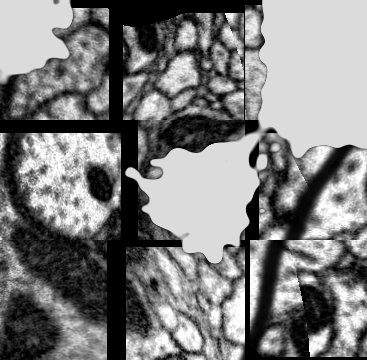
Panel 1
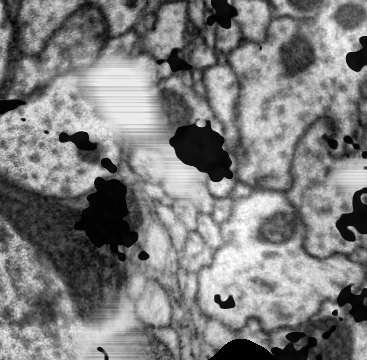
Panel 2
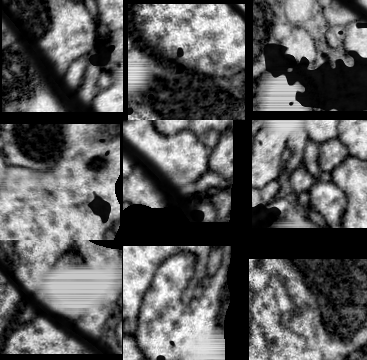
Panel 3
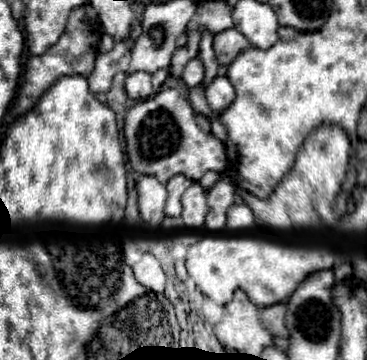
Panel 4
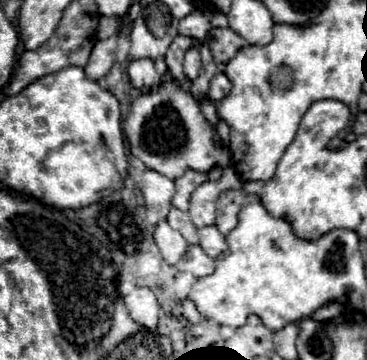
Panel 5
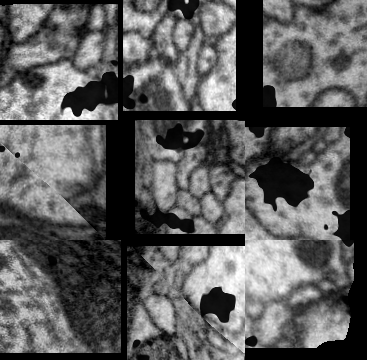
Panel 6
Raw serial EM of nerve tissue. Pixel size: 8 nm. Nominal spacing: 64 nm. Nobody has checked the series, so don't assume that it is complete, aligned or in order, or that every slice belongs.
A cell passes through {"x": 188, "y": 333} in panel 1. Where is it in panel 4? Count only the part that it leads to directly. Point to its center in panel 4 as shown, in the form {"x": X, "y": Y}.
{"x": 150, "y": 272}

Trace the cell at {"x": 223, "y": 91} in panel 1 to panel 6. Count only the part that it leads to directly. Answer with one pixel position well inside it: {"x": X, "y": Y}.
{"x": 184, "y": 32}

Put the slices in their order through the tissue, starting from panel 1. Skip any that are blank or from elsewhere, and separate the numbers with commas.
1, 2, 3, 4, 5, 6

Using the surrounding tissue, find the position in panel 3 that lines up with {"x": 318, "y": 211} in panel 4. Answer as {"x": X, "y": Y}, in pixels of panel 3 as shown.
{"x": 169, "y": 307}

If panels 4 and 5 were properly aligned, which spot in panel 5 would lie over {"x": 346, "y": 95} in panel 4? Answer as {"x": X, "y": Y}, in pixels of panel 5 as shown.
{"x": 345, "y": 79}

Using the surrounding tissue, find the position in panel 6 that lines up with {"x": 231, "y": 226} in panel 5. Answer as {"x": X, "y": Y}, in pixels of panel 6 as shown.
{"x": 227, "y": 194}

